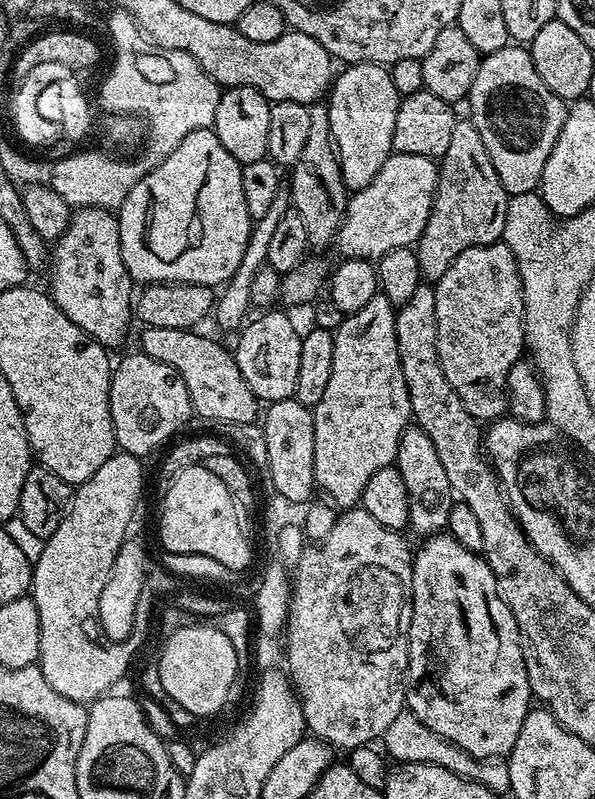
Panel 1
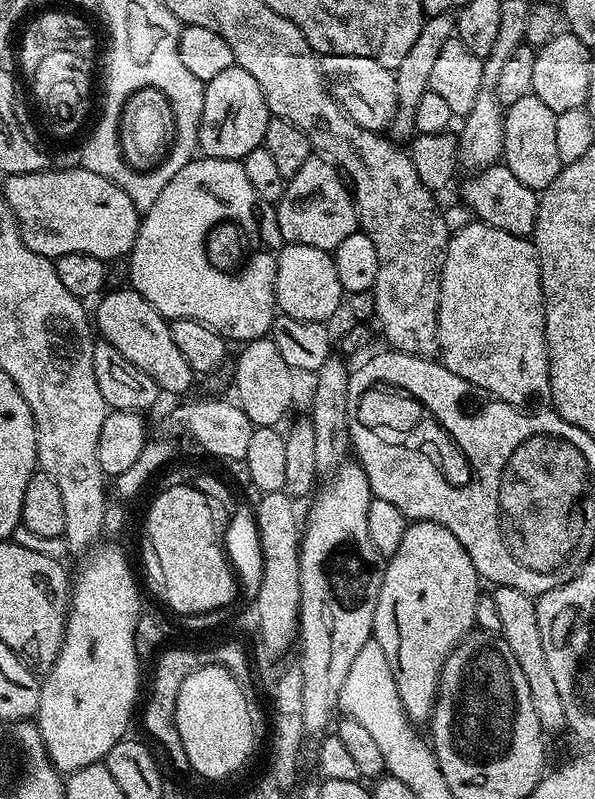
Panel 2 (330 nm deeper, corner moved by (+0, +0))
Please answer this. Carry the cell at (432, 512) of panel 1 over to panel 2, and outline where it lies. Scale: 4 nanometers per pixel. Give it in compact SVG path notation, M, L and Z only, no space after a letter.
M425 520L409 523L398 550L387 557L382 590L378 590L378 606L374 610L372 635L386 653L386 662L390 662L390 674L394 674L394 686L398 686L398 698L402 698L409 720L431 721L442 666L460 641L473 631L476 623L474 606L478 606L478 598L482 595L480 587L482 581L474 562L470 562L470 554L466 554L462 542L458 542L458 538L441 524Z

